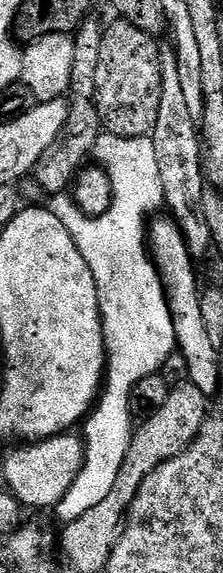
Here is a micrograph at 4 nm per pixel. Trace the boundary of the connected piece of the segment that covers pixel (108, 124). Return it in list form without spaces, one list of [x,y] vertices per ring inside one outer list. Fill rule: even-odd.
[[[123,21],[115,22],[107,24],[102,53],[98,57],[96,108],[100,114],[100,126],[109,135],[143,139],[151,136],[158,121],[162,51],[156,48],[157,40],[142,29]]]

